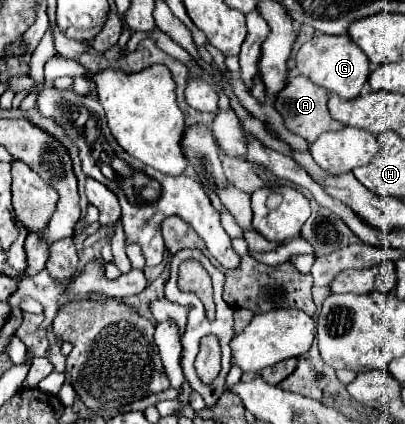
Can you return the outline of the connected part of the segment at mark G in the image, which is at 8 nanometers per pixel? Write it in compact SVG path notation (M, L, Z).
M315 35L301 45L295 63L301 75L309 77L315 85L325 87L327 91L337 93L341 99L357 97L369 77L369 61L365 53L347 35Z

